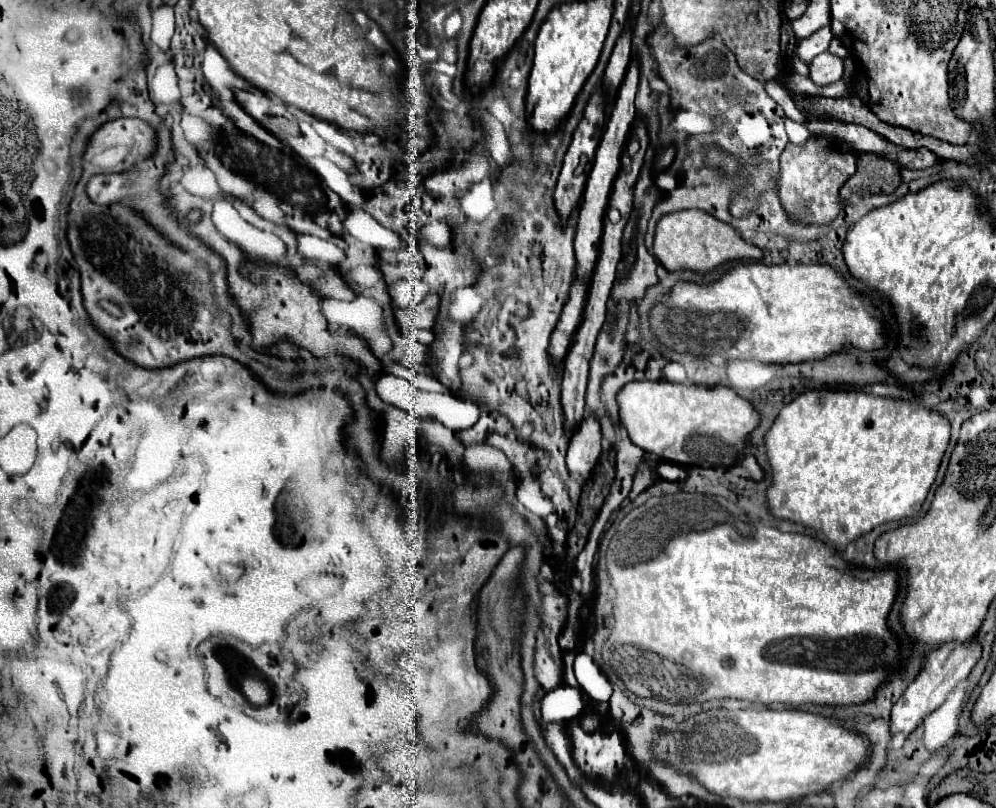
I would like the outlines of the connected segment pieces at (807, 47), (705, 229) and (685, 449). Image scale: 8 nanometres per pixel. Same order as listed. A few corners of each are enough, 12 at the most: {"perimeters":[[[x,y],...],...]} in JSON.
{"perimeters":[[[828,25],[798,41],[798,59],[810,65],[828,50],[834,35]],[[688,209],[656,223],[652,253],[668,271],[760,259],[728,223]],[[632,381],[620,425],[686,467],[732,467],[758,425],[724,385]]]}

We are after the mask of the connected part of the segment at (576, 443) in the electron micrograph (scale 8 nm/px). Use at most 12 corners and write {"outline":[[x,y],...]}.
{"outline":[[584,419],[572,435],[566,467],[588,479],[600,457],[600,425]]}

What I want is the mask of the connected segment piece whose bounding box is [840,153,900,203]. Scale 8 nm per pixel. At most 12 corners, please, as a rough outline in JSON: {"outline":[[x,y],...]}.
{"outline":[[858,153],[856,175],[840,191],[890,195],[900,167],[876,153]]}

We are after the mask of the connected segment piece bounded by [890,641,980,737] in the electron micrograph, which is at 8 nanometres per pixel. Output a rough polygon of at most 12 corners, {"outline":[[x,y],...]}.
{"outline":[[976,641],[926,655],[892,707],[890,733],[910,733],[980,659]]}

